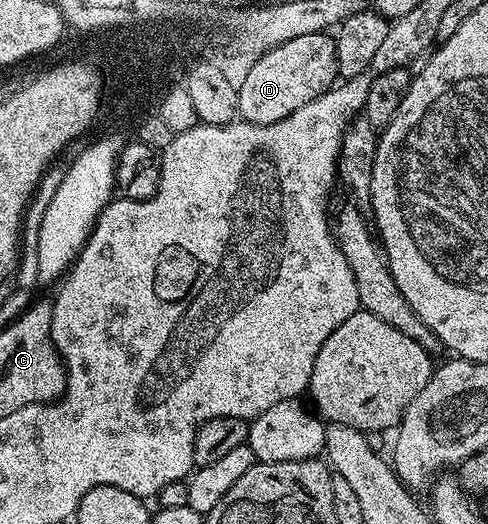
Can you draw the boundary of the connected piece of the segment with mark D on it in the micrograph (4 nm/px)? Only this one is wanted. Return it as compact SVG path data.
M328 32L302 35L288 39L282 45L276 45L256 58L258 61L245 73L245 78L237 85L237 111L240 120L250 121L253 125L270 125L287 119L291 111L299 111L311 99L319 99L328 89L333 88L338 80L337 43Z

